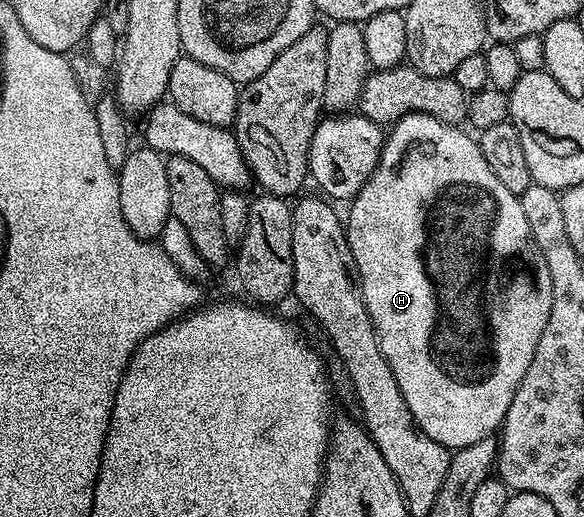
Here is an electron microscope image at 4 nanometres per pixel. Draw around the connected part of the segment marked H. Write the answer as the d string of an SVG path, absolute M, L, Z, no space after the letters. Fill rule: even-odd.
M408 113L400 118L387 130L376 170L347 206L348 217L346 213L348 245L352 248L360 290L372 326L376 328L382 355L386 363L390 363L390 371L394 371L394 379L398 379L398 391L402 391L402 399L406 399L414 423L418 423L434 443L442 443L450 451L470 447L470 443L493 436L503 426L506 411L510 403L514 403L514 391L518 391L518 383L522 383L522 375L530 371L530 359L534 359L534 351L538 351L538 339L542 339L546 319L550 319L552 302L550 267L546 267L546 259L530 235L530 223L526 223L520 199L502 187L494 171L490 171L490 163L482 156L479 140L464 131L425 113Z

